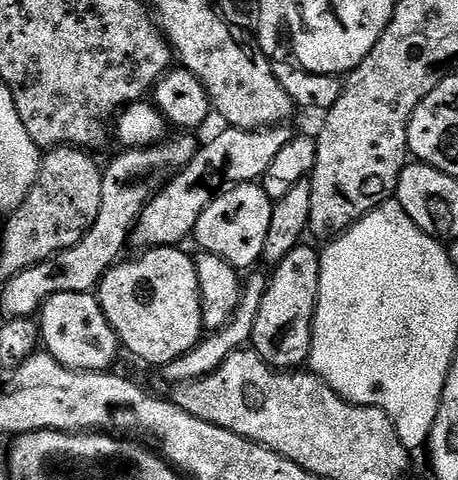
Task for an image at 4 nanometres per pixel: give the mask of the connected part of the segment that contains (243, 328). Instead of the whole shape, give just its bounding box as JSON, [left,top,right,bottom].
[162,269,269,385]

